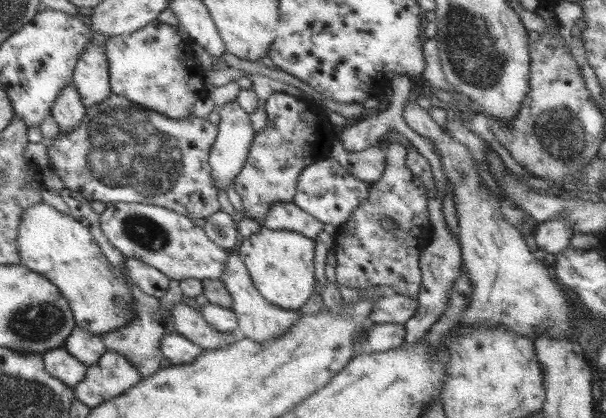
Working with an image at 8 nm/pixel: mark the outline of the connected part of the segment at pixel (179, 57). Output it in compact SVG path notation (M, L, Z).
M159 21L150 22L133 34L109 38L104 47L110 62L112 92L125 96L131 102L151 111L165 114L171 119L180 120L191 117L195 102L201 100L201 96L203 96L201 92L205 90L206 85L203 68L195 62L196 54L191 45L191 41L187 41L179 35L176 27Z

